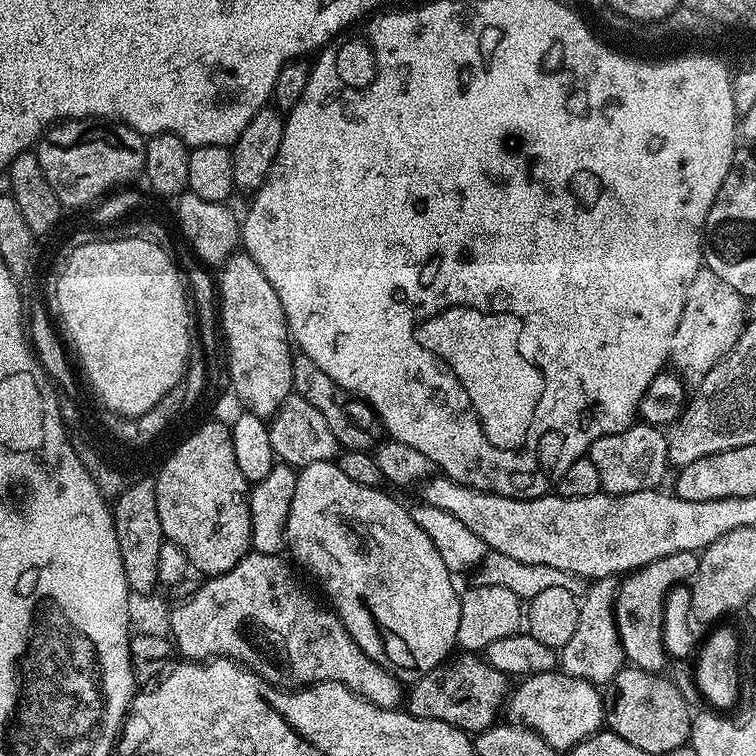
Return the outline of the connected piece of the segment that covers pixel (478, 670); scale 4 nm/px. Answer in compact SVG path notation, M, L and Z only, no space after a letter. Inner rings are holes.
M460 654L460 657L458 656L440 664L413 683L416 685L413 686L412 693L409 696L407 693L406 696L406 710L412 716L417 716L423 720L441 720L469 734L479 734L497 723L499 716L496 715L499 712L501 715L502 709L505 707L510 695L510 687L508 688L510 680L503 672L494 670L494 666L490 666L488 661L479 655Z

